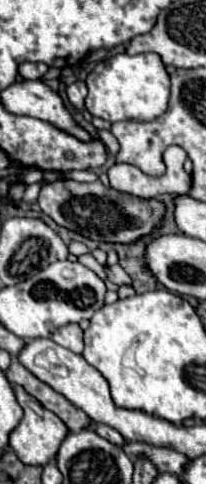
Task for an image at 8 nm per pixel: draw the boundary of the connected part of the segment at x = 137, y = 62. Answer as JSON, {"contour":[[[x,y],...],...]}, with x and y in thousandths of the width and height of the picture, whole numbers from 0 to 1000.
{"contour":[[[563,112],[456,136],[417,157],[417,227],[495,248],[748,248],[806,227],[825,202],[825,161],[767,112]]]}

